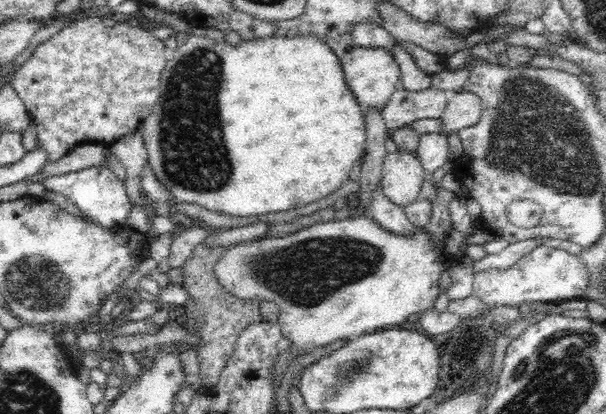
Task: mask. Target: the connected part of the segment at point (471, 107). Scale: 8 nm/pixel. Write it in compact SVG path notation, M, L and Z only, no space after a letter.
M450 92L443 114L440 116L443 123L443 136L448 137L453 132L474 129L482 116L482 104L479 97L472 92Z

